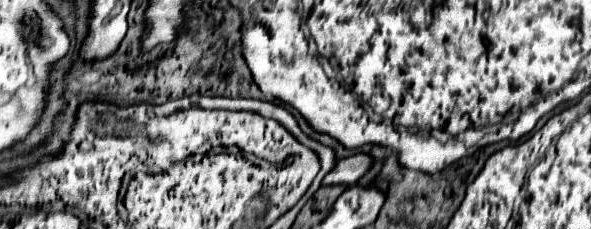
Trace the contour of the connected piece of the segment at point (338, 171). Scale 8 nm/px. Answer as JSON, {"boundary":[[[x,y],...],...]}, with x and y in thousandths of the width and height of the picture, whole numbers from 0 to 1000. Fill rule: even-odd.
{"boundary":[[[599,672],[572,699],[569,734],[552,760],[545,803],[602,803],[602,786],[629,734],[629,707],[633,699],[626,672]]]}

